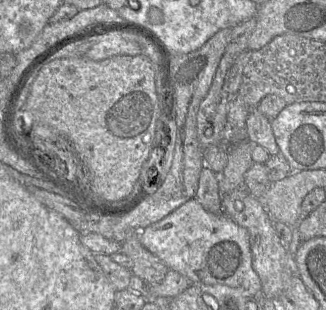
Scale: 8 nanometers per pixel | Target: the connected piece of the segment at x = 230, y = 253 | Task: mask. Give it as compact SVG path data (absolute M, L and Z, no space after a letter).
M195 198L141 230L139 238L141 244L168 269L186 276L192 283L223 284L261 294L261 281L252 264L248 231L224 213L207 212Z

